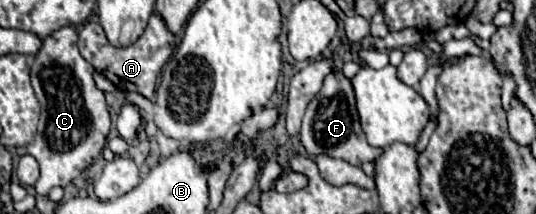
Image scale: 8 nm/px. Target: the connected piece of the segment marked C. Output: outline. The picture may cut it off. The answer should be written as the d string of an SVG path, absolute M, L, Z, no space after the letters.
M65 26L43 40L39 54L31 64L31 84L41 102L41 118L33 144L19 148L19 154L31 154L41 168L35 192L47 196L53 186L65 188L87 170L103 152L111 128L111 114L105 94L95 86L95 68L77 50L77 32Z

